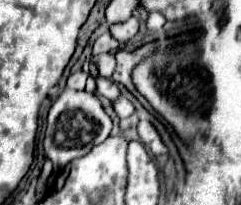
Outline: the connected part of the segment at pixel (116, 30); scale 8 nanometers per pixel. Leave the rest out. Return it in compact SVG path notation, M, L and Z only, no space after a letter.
M131 16L129 20L125 22L117 22L117 24L109 24L109 32L115 40L119 42L127 42L131 40L139 30L139 18L137 16Z

